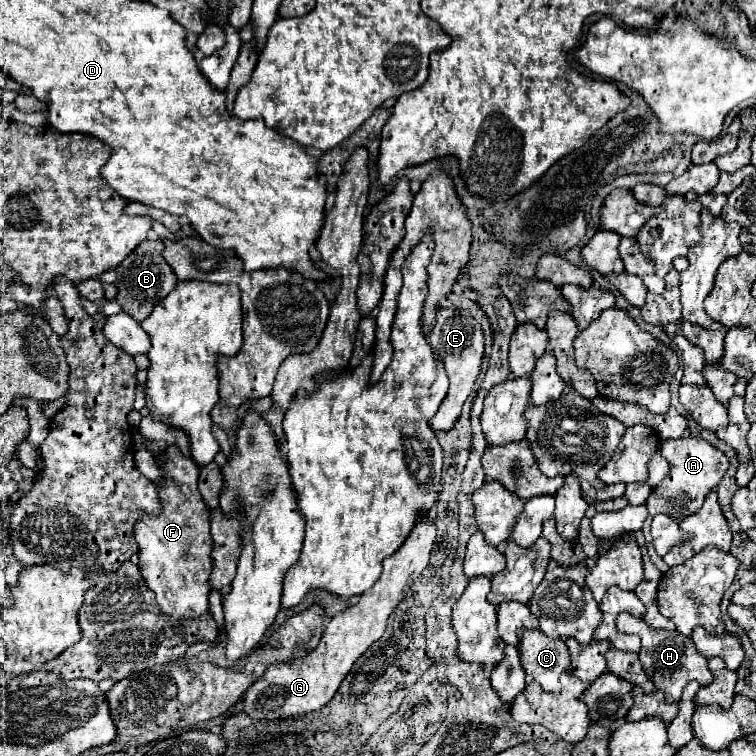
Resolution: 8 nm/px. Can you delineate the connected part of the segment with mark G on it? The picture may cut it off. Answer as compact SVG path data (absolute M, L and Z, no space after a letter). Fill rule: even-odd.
M423 518L417 528L409 534L405 544L383 562L383 574L371 590L361 594L359 602L347 608L343 614L329 620L319 646L305 658L297 658L289 664L273 664L267 672L245 692L243 712L253 720L279 720L295 718L315 710L321 710L339 690L343 678L349 674L357 658L381 638L387 626L389 614L407 596L413 582L421 576L429 564L431 548L435 542L435 526L431 518Z

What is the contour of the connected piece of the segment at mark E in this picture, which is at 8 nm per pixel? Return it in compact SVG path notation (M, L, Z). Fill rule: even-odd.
M441 308L437 312L437 324L433 328L433 332L429 334L429 344L433 348L433 352L441 358L445 372L449 376L449 392L445 396L445 400L441 402L437 414L429 420L429 428L437 430L437 432L447 432L455 426L461 408L467 400L467 396L473 390L473 384L481 372L481 360L483 360L483 352L485 352L485 338L483 338L483 330L481 324L469 316L465 310L459 308Z

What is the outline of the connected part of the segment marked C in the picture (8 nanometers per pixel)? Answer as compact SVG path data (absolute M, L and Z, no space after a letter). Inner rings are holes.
M539 628L519 632L521 664L529 678L537 680L545 692L559 692L559 676L569 668L569 652L561 638L549 638Z

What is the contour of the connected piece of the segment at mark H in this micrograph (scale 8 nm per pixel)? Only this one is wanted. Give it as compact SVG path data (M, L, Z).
M621 612L617 616L617 628L619 628L619 632L631 632L631 634L637 634L641 638L641 650L639 650L641 664L643 664L645 672L649 674L649 678L653 680L655 688L665 690L667 698L671 702L677 702L681 698L685 686L693 680L701 682L703 686L713 682L713 672L707 666L707 658L697 652L691 638L685 638L679 632L669 632L663 628L651 628L645 624L643 618L635 618L629 612Z

